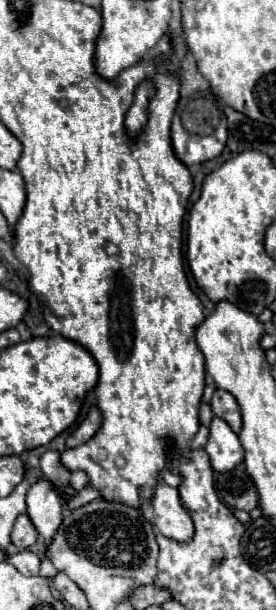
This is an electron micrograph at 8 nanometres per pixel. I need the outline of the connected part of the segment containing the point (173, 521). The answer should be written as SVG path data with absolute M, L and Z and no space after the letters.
M158 483L154 489L152 507L154 507L154 527L162 535L166 535L174 541L180 541L180 543L184 543L192 537L192 533L194 533L192 519L190 519L188 511L182 507L176 487Z

